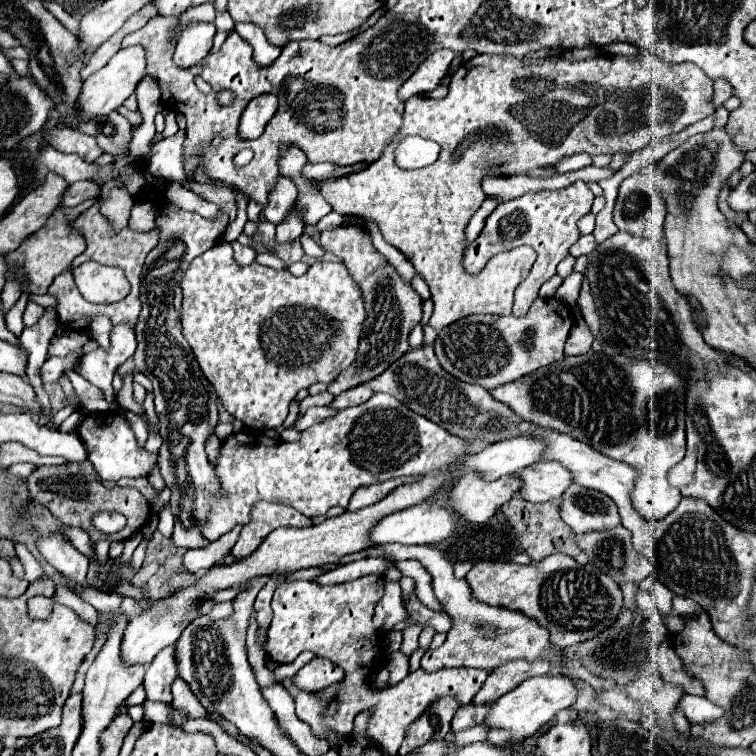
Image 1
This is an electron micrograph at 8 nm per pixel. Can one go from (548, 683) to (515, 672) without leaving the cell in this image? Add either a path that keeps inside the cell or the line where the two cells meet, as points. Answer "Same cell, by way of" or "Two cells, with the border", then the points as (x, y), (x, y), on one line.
Two cells, with the border (490, 705), (495, 704), (501, 696), (514, 690), (523, 680), (546, 674), (553, 669)

